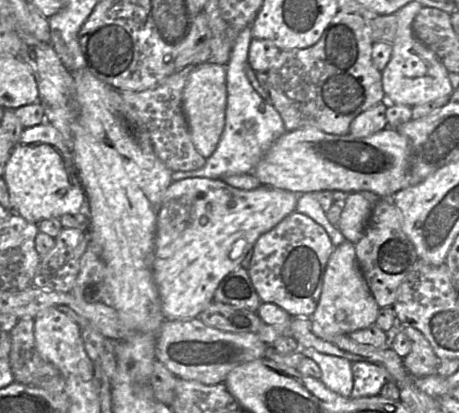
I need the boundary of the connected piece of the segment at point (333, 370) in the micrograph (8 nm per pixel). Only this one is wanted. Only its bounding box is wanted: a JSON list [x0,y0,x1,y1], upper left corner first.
[298,348,353,397]

